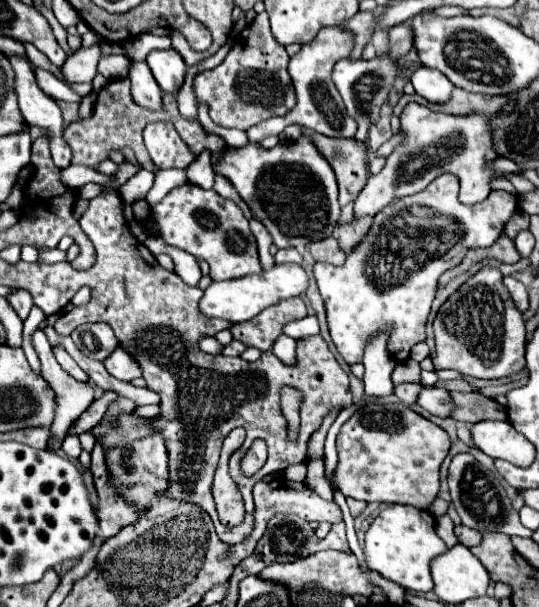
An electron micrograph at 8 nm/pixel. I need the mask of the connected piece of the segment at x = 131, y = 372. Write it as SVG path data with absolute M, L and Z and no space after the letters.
M117 347L109 359L105 359L105 369L109 375L113 375L119 381L133 381L135 377L141 377L141 369L137 369L137 363L121 349Z

